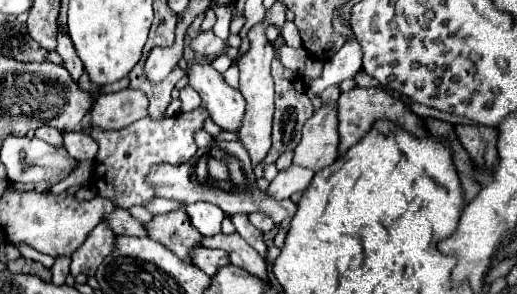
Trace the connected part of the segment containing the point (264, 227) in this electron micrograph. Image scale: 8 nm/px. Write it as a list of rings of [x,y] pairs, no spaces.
[[[254,212],[254,214],[250,214],[248,218],[250,218],[250,222],[252,222],[258,230],[262,230],[262,232],[270,232],[270,230],[276,226],[274,220],[272,220],[270,216],[262,214],[262,212]]]

